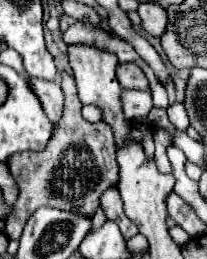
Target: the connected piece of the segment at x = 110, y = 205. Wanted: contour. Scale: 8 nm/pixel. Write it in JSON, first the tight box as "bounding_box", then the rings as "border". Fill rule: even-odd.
{"bounding_box":[101,186,139,238],"border":[[[111,186],[111,188],[107,188],[107,190],[103,192],[103,196],[101,196],[101,206],[103,206],[103,210],[105,210],[105,216],[107,216],[109,220],[113,220],[113,222],[121,228],[123,238],[131,238],[131,236],[135,236],[135,234],[139,232],[137,226],[125,216],[125,212],[123,212],[123,202],[121,202],[119,190],[117,190],[115,186]]]}

